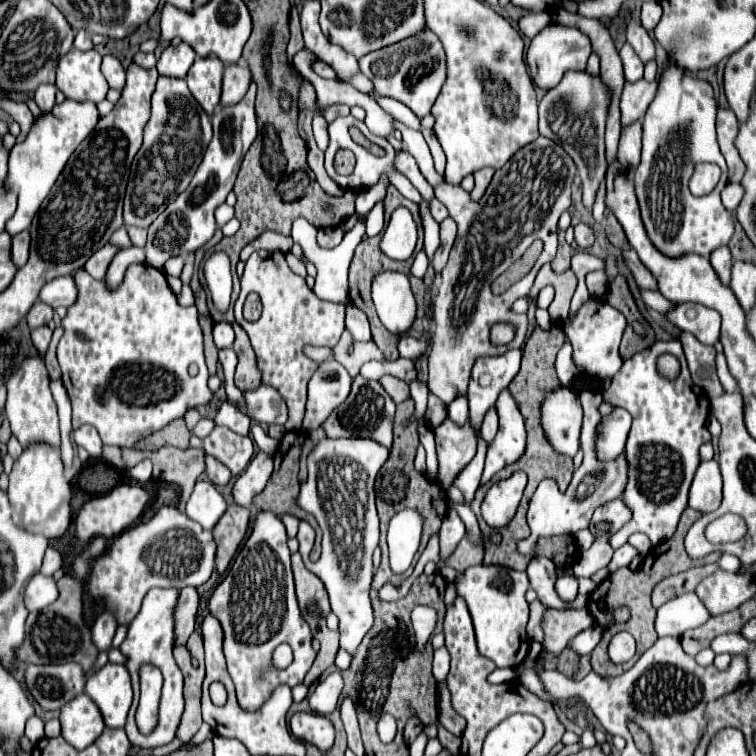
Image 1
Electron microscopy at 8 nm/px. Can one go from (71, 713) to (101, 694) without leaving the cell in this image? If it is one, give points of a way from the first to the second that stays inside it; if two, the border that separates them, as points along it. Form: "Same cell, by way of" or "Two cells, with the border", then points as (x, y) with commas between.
Two cells, with the border (85, 693), (88, 696), (90, 696), (90, 698), (96, 703), (96, 706), (100, 708), (100, 712), (102, 712), (104, 722), (107, 727)

